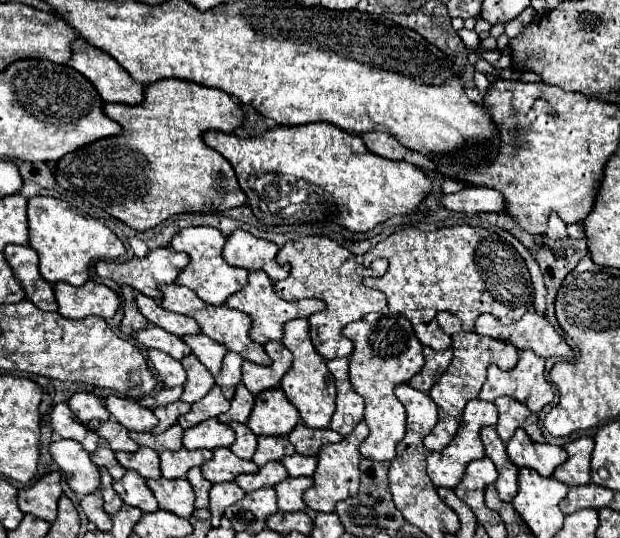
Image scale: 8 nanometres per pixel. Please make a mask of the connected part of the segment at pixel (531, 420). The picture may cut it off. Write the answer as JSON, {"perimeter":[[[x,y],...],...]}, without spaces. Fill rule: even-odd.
{"perimeter":[[[498,397],[494,403],[496,403],[498,413],[500,413],[496,431],[504,443],[510,441],[510,437],[514,435],[514,431],[518,427],[522,427],[534,441],[544,443],[544,435],[538,427],[538,415],[536,413],[528,411],[528,407],[524,407],[520,401],[514,401],[512,397]]]}

